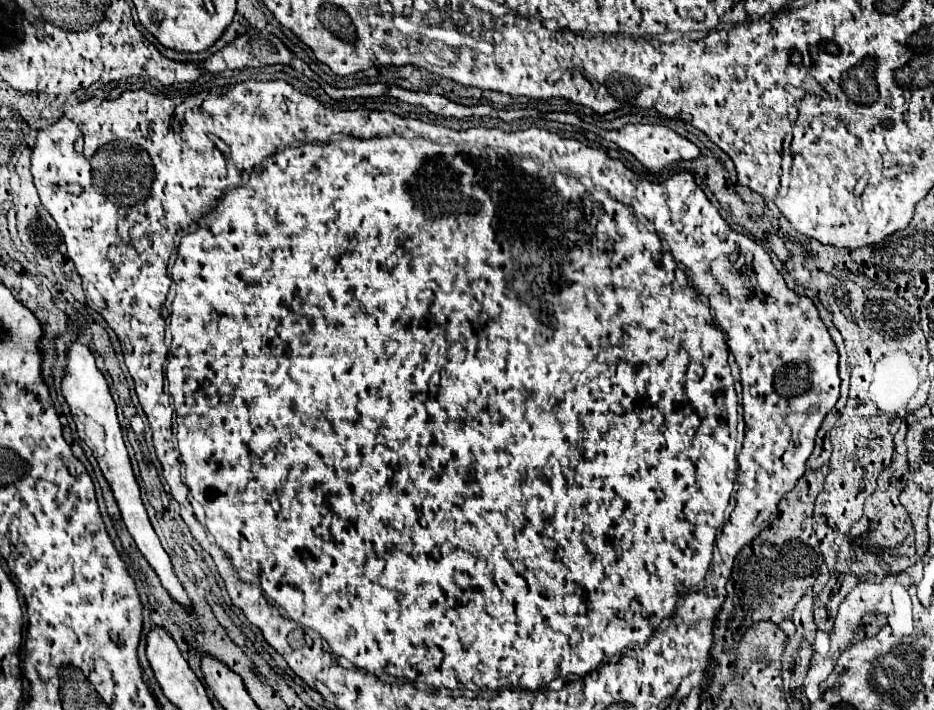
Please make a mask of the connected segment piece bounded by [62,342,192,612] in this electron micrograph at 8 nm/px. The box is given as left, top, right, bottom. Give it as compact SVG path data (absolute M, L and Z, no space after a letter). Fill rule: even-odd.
M72 342L68 346L68 370L66 370L66 376L64 376L64 382L62 382L62 392L64 392L66 402L70 404L74 422L78 426L78 434L92 448L94 458L98 460L98 466L100 466L104 478L108 480L108 484L114 492L114 498L116 498L118 508L120 508L122 518L124 518L124 524L126 524L130 536L134 538L138 550L144 554L144 558L148 560L148 564L152 566L152 570L160 578L162 586L172 596L172 600L176 600L186 612L192 612L192 602L190 602L186 590L182 588L182 584L180 584L180 580L174 572L174 566L170 562L170 556L162 548L160 538L156 536L156 532L154 532L154 528L148 520L146 508L142 504L140 486L134 478L132 464L130 464L130 458L128 458L128 450L126 450L124 440L122 440L122 430L120 430L120 424L118 424L118 418L116 418L116 404L112 400L108 382L106 382L104 374L96 368L94 354L80 342Z

